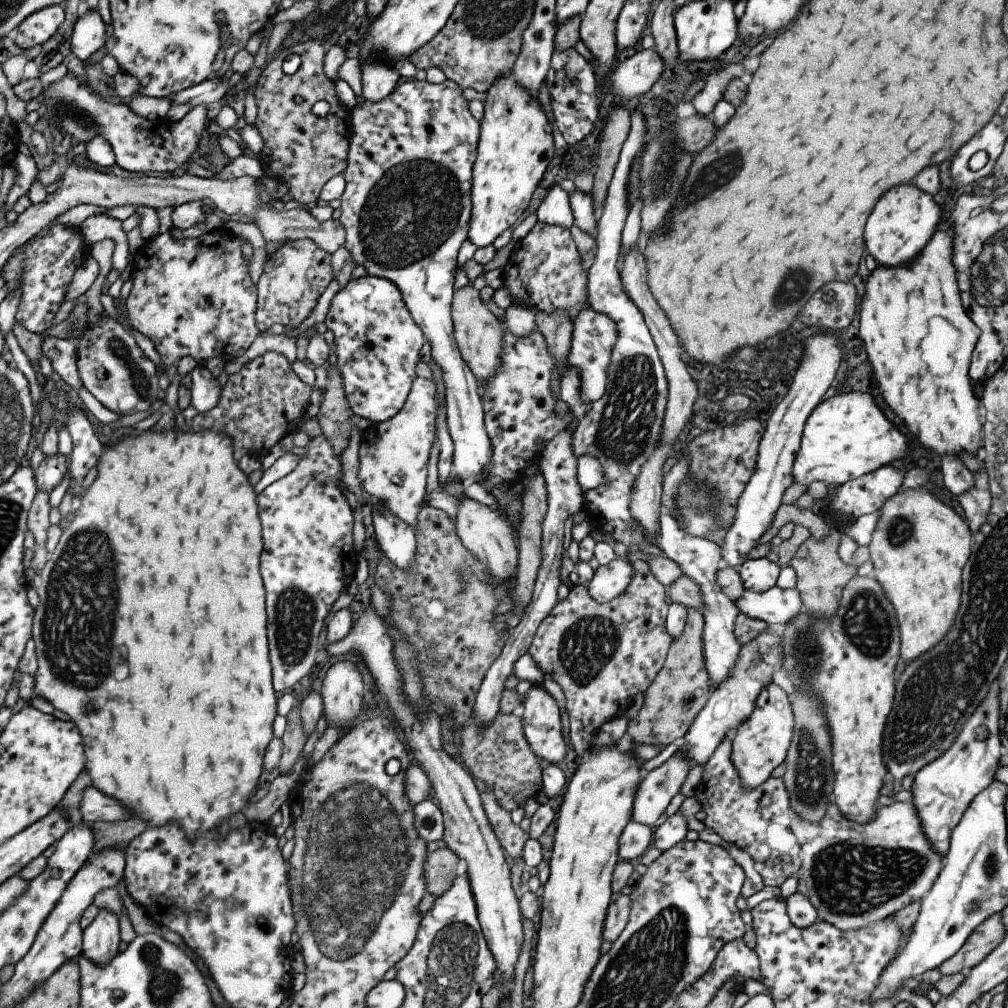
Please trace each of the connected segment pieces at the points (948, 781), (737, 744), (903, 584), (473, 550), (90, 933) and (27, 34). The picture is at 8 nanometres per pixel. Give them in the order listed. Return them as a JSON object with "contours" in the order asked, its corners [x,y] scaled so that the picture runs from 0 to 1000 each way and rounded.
{"contours":[[[[985,677],[981,690],[957,714],[944,739],[906,769],[903,796],[908,801],[918,833],[934,852],[938,848],[943,822],[951,815],[959,799],[986,774],[986,764],[995,746],[990,731],[990,712],[989,677]]],[[[766,676],[763,677],[749,693],[743,710],[724,730],[724,753],[736,783],[744,785],[751,782],[764,771],[765,764],[778,755],[786,733],[787,719],[783,690]]],[[[915,483],[890,487],[874,501],[872,511],[861,541],[868,575],[874,579],[878,591],[888,603],[892,631],[894,631],[894,655],[904,657],[926,639],[930,639],[941,625],[945,611],[951,603],[953,591],[953,563],[959,558],[964,531],[959,518],[955,517],[942,502],[936,500],[923,487]]],[[[457,492],[450,514],[450,521],[456,539],[471,554],[474,554],[475,558],[481,561],[485,569],[490,573],[490,580],[496,580],[496,577],[505,574],[509,575],[513,562],[513,534],[506,519],[506,514],[502,513],[497,505],[488,505],[471,496]]],[[[97,902],[90,917],[81,922],[80,949],[101,959],[117,945],[119,933],[116,912],[111,905]]],[[[63,4],[36,10],[16,26],[13,42],[23,51],[34,44],[43,44],[63,22]]]]}

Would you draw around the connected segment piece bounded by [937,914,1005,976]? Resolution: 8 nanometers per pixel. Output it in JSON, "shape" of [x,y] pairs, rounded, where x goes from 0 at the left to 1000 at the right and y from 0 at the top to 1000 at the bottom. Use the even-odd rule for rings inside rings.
{"shape":[[[992,907],[979,910],[963,924],[955,938],[945,948],[937,952],[930,962],[935,968],[954,964],[955,960],[964,961],[993,935],[996,925],[997,920],[993,915]]]}

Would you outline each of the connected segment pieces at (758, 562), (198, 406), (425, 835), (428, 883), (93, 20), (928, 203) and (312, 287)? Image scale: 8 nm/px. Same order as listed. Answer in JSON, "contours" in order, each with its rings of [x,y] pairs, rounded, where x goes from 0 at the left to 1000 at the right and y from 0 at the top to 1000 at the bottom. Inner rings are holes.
{"contours":[[[[760,553],[741,555],[729,563],[734,571],[736,581],[750,588],[756,588],[770,581],[773,562]]],[[[195,362],[188,369],[188,402],[196,409],[209,407],[216,398],[219,385],[203,362]]],[[[426,792],[409,799],[410,819],[414,829],[423,835],[436,833],[439,827],[438,805]]],[[[443,840],[430,843],[420,856],[420,871],[424,885],[432,890],[441,886],[453,870],[454,851]]],[[[86,9],[77,17],[67,39],[70,52],[81,61],[103,46],[104,23],[98,17],[96,9]]],[[[890,183],[878,188],[872,194],[870,204],[866,204],[856,226],[858,246],[872,263],[890,264],[894,260],[905,259],[924,236],[933,218],[934,202],[929,196],[914,190],[906,183]]],[[[283,237],[276,246],[265,251],[261,268],[254,282],[253,321],[256,329],[263,329],[271,321],[296,324],[309,308],[314,296],[329,278],[327,251],[316,246],[309,237]]]]}

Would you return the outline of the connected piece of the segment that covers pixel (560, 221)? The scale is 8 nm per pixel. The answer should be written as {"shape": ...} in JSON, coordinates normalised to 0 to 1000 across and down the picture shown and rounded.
{"shape":[[[548,185],[539,198],[533,203],[532,218],[544,223],[553,223],[564,227],[568,222],[563,192],[555,186]]]}

